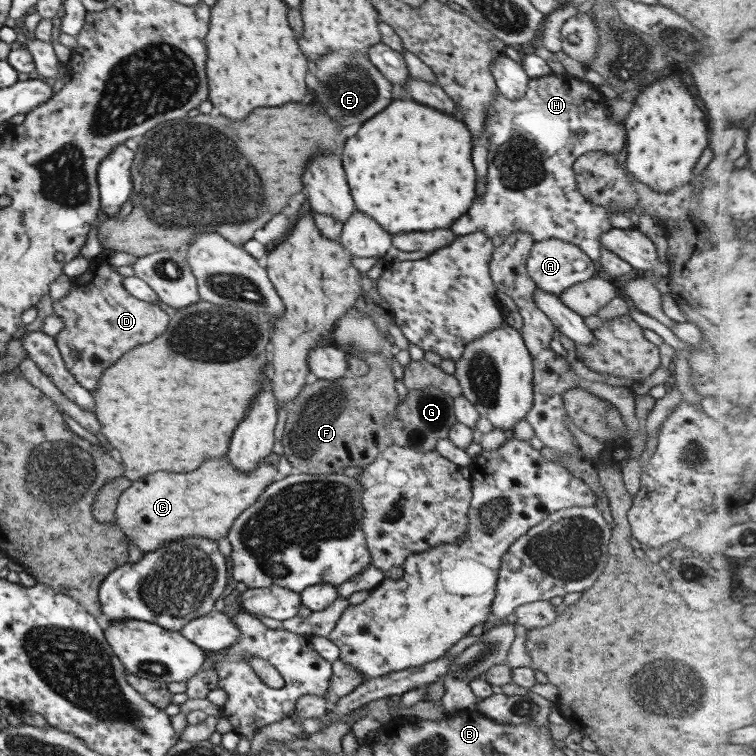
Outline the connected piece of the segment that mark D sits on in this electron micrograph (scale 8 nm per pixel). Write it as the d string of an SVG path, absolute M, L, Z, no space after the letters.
M95 258L90 261L86 272L74 276L71 279L69 294L53 301L54 314L60 317L64 323L62 330L55 334L54 340L61 352L66 368L73 374L73 377L86 389L91 392L98 388L100 377L108 366L112 366L124 352L152 342L158 338L170 322L170 313L163 311L162 308L154 303L149 303L135 296L132 296L123 285L125 277L118 274L118 278L112 276L98 276L98 270L102 260Z

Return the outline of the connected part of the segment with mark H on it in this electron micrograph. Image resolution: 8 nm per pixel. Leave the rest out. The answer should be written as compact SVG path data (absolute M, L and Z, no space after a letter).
M566 72L559 75L554 73L546 76L539 76L538 78L531 78L529 80L526 92L517 99L509 99L505 97L500 91L496 91L489 104L489 109L485 114L485 132L487 132L487 182L485 182L485 190L480 192L472 202L471 207L465 215L457 218L449 229L458 237L467 235L473 232L483 232L491 239L498 235L502 238L510 237L512 233L524 231L533 238L534 242L547 241L548 239L556 239L564 242L571 242L573 245L578 245L593 261L598 261L601 255L601 246L599 243L600 233L608 230L611 226L611 216L614 213L624 213L625 210L621 207L600 207L595 203L590 203L579 191L573 164L576 159L582 154L590 151L604 151L608 154L617 154L622 150L622 147L627 142L627 132L625 131L624 123L620 122L618 118L611 118L607 114L607 99L602 96L598 88L592 83L585 81L583 78L578 79Z

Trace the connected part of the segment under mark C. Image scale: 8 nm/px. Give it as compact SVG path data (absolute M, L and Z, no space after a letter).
M214 458L188 473L159 471L132 482L117 502L114 522L142 552L160 550L166 542L200 536L218 541L228 536L233 522L252 506L264 490L276 481L276 466L260 462L258 470L248 474L228 464L228 458Z

